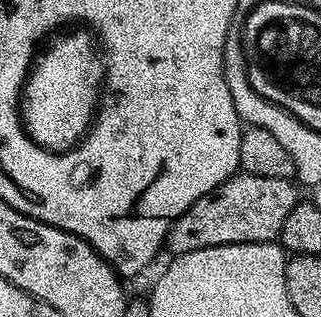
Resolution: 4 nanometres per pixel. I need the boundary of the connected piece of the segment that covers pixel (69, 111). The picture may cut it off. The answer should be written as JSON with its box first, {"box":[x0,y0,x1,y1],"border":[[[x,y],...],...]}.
{"box":[21,33,101,150],"border":[[[60,33],[54,39],[56,42],[43,55],[38,55],[39,63],[37,58],[26,79],[21,94],[21,122],[30,141],[44,150],[70,150],[87,133],[94,119],[100,97],[101,70],[97,65],[96,43],[90,33],[83,33]]]}

